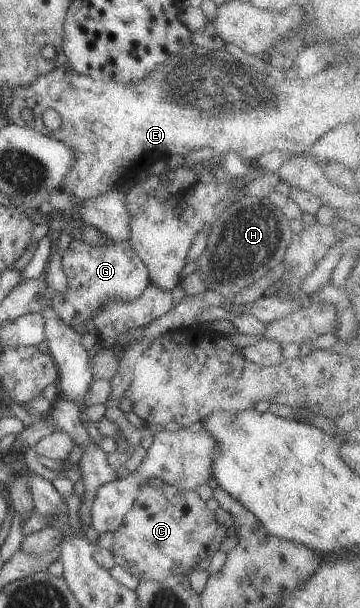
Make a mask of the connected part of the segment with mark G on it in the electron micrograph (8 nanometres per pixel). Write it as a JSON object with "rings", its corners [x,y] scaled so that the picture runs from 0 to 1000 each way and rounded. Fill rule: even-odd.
{"rings":[[[200,393],[186,410],[172,411],[172,441],[189,456],[189,477],[161,482],[139,503],[142,510],[175,526],[181,535],[194,535],[206,526],[228,528],[258,521],[278,505],[303,502],[314,493],[358,495],[389,487],[414,469],[414,444],[403,431],[389,424],[386,416],[361,396],[300,395],[289,401],[258,403],[247,398]]]}

